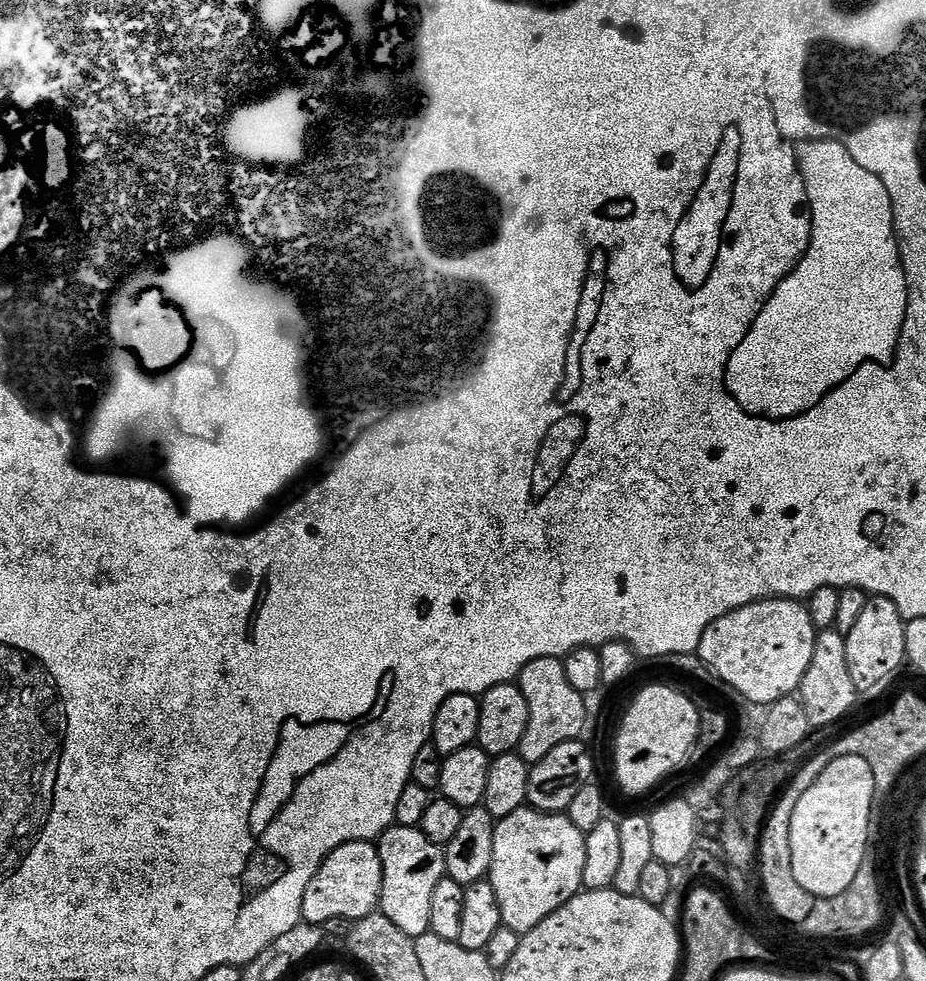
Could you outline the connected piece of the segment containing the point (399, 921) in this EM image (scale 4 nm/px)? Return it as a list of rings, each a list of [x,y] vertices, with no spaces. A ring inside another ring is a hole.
[[[393,826],[378,841],[382,858],[382,890],[379,911],[383,912],[402,934],[418,937],[430,930],[430,901],[438,882],[445,876],[444,848],[430,842],[419,828]]]

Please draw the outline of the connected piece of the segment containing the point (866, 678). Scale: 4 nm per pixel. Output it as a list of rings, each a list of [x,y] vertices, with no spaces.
[[[872,596],[862,614],[854,622],[853,629],[845,635],[846,662],[850,666],[850,678],[854,678],[857,693],[876,692],[884,688],[896,676],[896,671],[906,664],[906,634],[903,614],[885,596]]]

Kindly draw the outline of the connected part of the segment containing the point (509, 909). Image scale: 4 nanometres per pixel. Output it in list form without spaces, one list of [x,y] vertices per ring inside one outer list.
[[[531,806],[511,812],[496,820],[494,830],[494,858],[490,858],[487,880],[498,894],[498,906],[502,910],[502,925],[518,933],[534,930],[550,914],[554,914],[570,898],[584,888],[582,869],[586,866],[585,833],[568,820],[567,815],[537,812]]]

